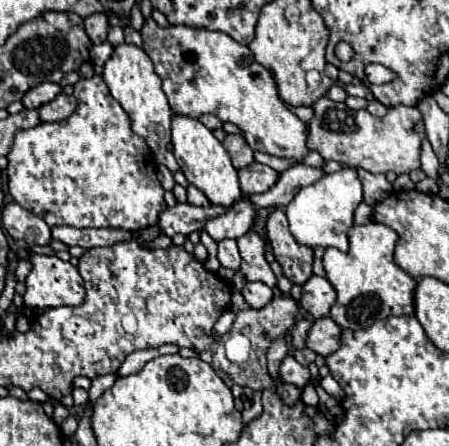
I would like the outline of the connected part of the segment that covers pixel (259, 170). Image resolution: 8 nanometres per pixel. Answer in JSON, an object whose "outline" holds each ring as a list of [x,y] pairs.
{"outline":[[[251,163],[245,169],[239,169],[239,181],[241,181],[241,191],[251,195],[251,193],[265,193],[269,191],[279,179],[279,173],[271,169],[269,165],[261,163]]]}

